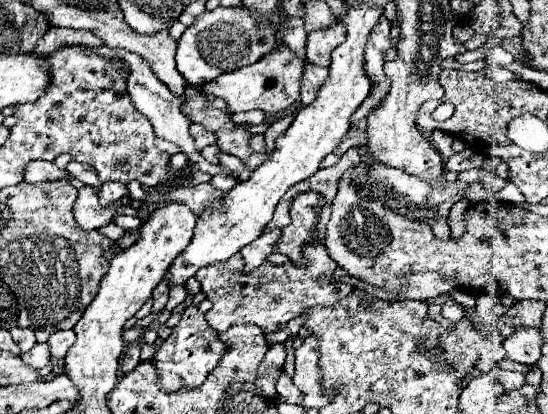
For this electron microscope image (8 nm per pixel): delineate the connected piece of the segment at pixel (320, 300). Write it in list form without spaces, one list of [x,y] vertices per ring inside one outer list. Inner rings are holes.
[[[309,243],[305,247],[305,259],[307,259],[305,267],[263,263],[253,273],[241,273],[243,269],[241,255],[233,255],[225,263],[200,269],[195,278],[203,287],[205,297],[213,303],[213,307],[205,313],[207,323],[219,333],[227,331],[231,325],[253,323],[259,325],[265,335],[269,335],[283,329],[289,319],[301,315],[307,307],[335,305],[353,291],[353,287],[347,283],[339,281],[321,283],[321,277],[323,275],[331,277],[337,267],[337,263],[329,257],[323,243]]]

